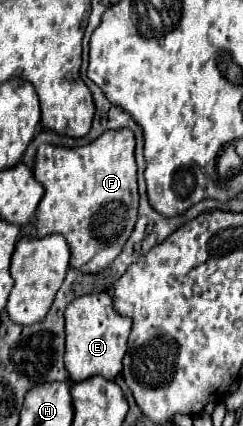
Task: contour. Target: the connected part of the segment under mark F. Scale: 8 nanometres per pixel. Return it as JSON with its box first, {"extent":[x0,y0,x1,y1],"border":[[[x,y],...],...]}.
{"extent":[34,130,138,274],"border":[[[126,130],[106,132],[94,142],[80,148],[62,148],[54,144],[40,144],[34,162],[34,178],[44,186],[44,196],[36,210],[38,236],[62,234],[70,248],[70,266],[94,274],[104,270],[122,252],[122,246],[132,234],[138,216],[138,182],[136,182],[136,158],[134,136]]]}

